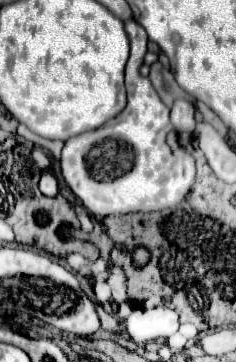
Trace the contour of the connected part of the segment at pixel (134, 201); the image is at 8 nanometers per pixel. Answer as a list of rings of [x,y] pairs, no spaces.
[[[132,18],[124,22],[124,28],[130,38],[130,60],[126,64],[126,108],[114,116],[114,120],[102,124],[102,128],[72,136],[62,148],[62,178],[92,216],[98,218],[174,208],[186,200],[196,178],[194,158],[174,156],[170,148],[170,142],[176,138],[176,130],[170,122],[170,110],[162,104],[150,80],[140,74],[148,44],[146,30]]]

